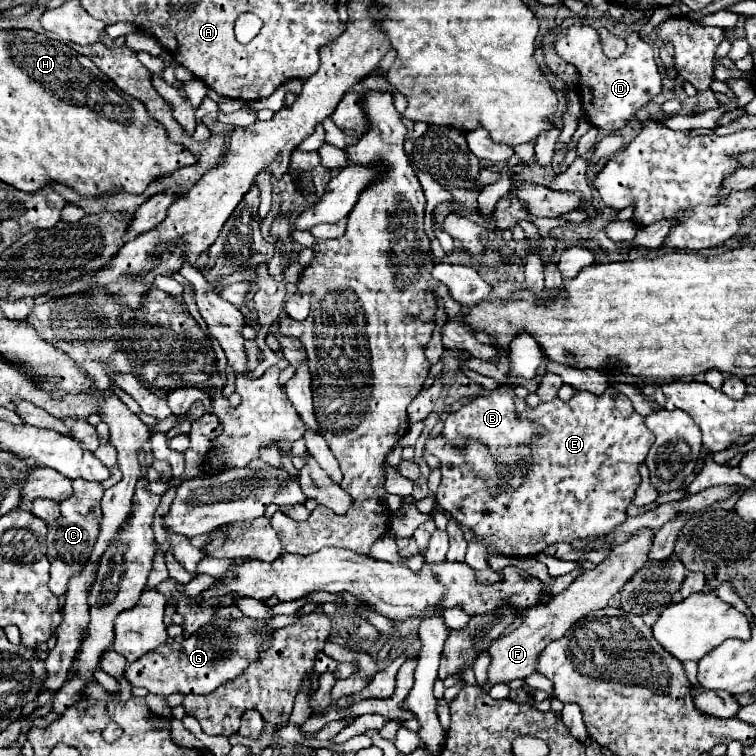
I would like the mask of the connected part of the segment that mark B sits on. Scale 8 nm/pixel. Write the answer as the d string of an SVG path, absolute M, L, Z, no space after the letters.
M500 384L490 394L480 396L478 400L472 400L468 406L462 406L458 412L448 414L446 428L442 434L450 440L462 446L466 440L474 438L490 446L492 454L498 458L498 462L518 462L520 458L528 458L528 448L522 448L522 444L528 444L532 436L540 434L540 426L532 426L532 422L520 422L514 414L514 386L512 384Z

